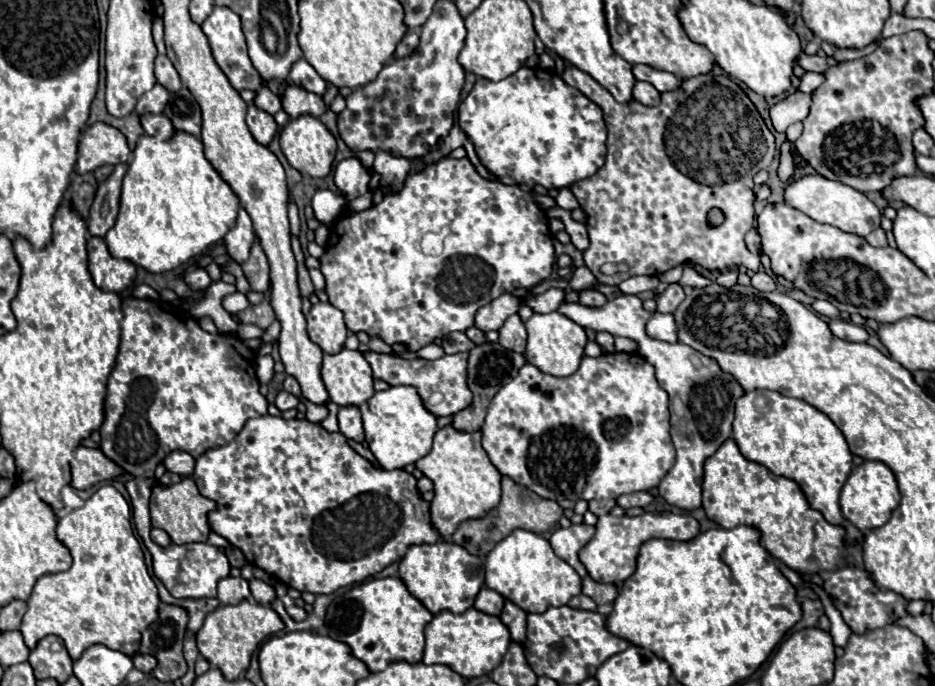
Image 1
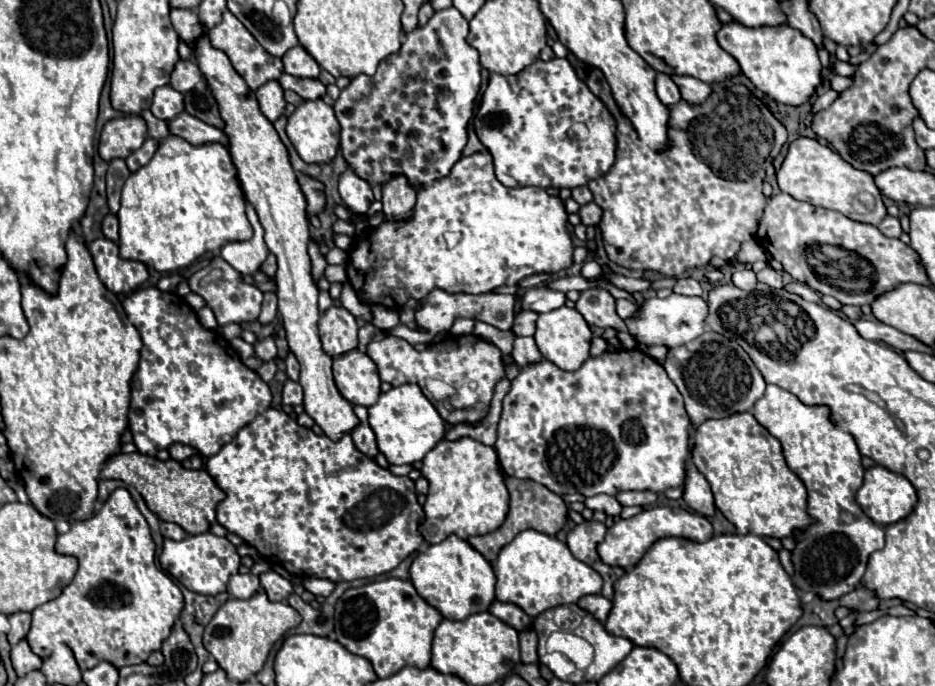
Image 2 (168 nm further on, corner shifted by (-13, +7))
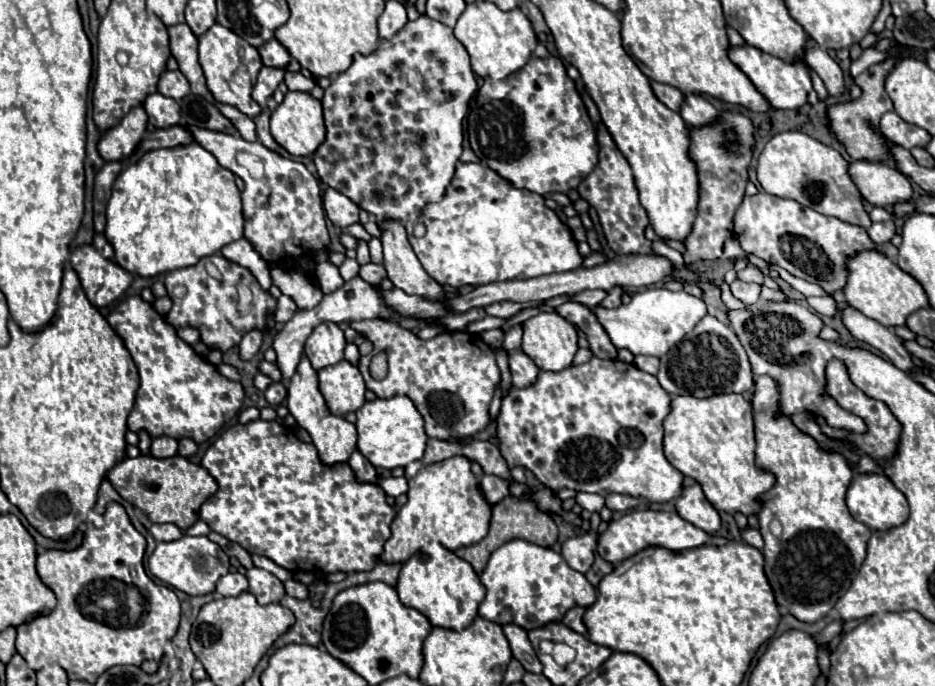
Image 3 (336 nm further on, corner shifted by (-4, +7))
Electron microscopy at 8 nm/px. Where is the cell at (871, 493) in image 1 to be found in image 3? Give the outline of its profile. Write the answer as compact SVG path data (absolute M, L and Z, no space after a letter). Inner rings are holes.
M856 474L850 482L846 504L850 508L850 514L872 530L888 530L904 524L910 510L906 496L884 474Z

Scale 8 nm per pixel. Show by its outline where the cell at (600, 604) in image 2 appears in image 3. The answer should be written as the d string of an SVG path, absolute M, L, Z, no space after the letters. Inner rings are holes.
M574 606L574 608L570 608L568 612L566 612L566 616L562 618L562 622L568 626L568 628L572 628L572 630L576 630L576 632L580 632L580 634L588 634L588 630L586 630L586 626L584 626L584 620L582 620L582 616L584 616L584 612L586 612L586 608L584 606Z

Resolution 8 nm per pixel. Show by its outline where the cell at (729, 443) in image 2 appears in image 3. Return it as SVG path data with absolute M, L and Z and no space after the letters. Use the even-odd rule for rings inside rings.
M720 394L712 398L694 398L694 396L678 396L672 398L672 410L664 420L664 454L674 468L678 468L684 476L694 478L708 502L726 514L744 514L754 516L762 508L760 494L774 488L776 478L772 472L762 470L756 464L756 442L754 442L754 422L752 422L752 406L742 394Z

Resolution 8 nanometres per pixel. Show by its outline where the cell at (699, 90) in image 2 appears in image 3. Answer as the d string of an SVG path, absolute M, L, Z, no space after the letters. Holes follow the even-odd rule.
M686 94L684 104L680 108L680 116L686 124L698 128L702 124L710 124L716 118L716 108L700 94Z

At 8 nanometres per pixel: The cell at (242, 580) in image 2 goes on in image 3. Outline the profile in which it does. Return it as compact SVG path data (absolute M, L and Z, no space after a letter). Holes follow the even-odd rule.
M226 574L216 582L216 592L220 596L238 596L248 590L248 580L244 574Z

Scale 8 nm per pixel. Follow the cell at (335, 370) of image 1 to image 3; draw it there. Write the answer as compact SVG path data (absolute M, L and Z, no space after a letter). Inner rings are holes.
M348 360L326 366L318 372L320 392L332 414L344 416L346 412L356 412L366 402L366 384L360 376L358 366Z

